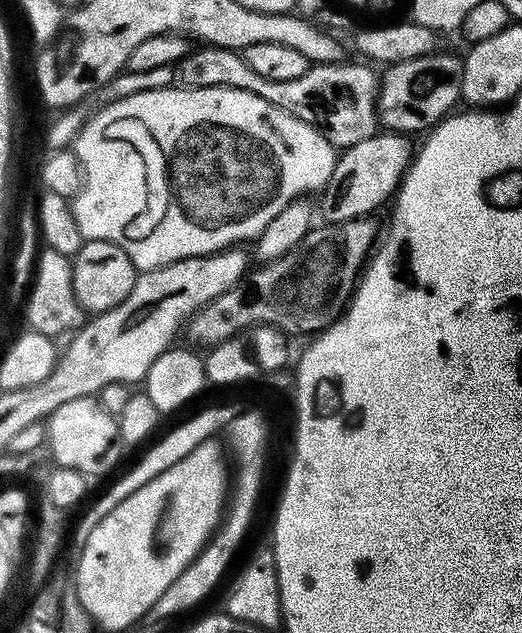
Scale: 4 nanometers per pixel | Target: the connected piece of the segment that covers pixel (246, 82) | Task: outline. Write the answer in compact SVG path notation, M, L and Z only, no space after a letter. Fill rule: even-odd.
M203 46L199 52L190 51L182 60L167 66L159 66L155 70L122 71L120 74L102 84L99 89L102 105L115 100L122 100L136 92L146 92L156 88L238 88L253 92L259 98L287 110L295 118L309 125L318 124L320 130L334 148L344 150L358 144L363 138L374 135L378 131L377 94L379 76L368 68L370 65L349 64L314 64L299 78L291 82L272 82L255 74L251 70L240 51L232 48L216 48Z

